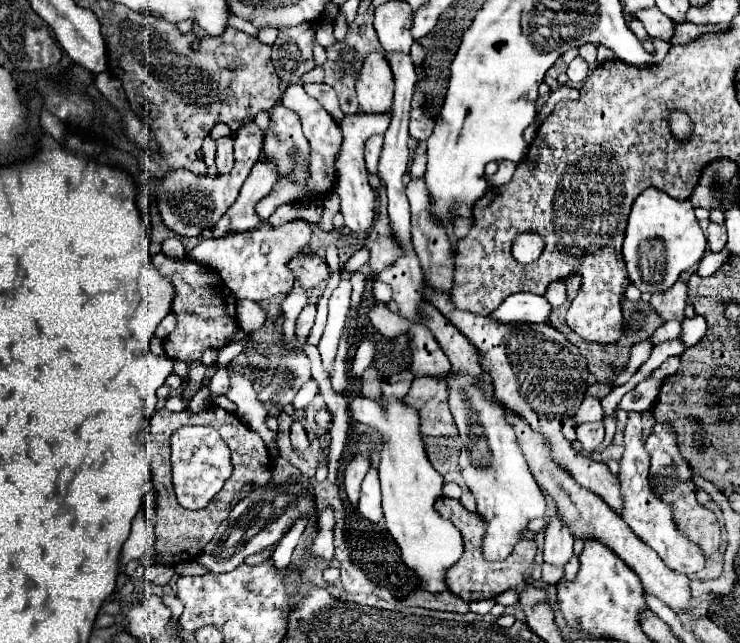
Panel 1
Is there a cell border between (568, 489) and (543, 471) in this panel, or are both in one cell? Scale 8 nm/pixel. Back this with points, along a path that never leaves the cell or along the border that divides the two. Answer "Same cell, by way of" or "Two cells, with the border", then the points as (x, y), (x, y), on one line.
Same cell, by way of (552, 471)

